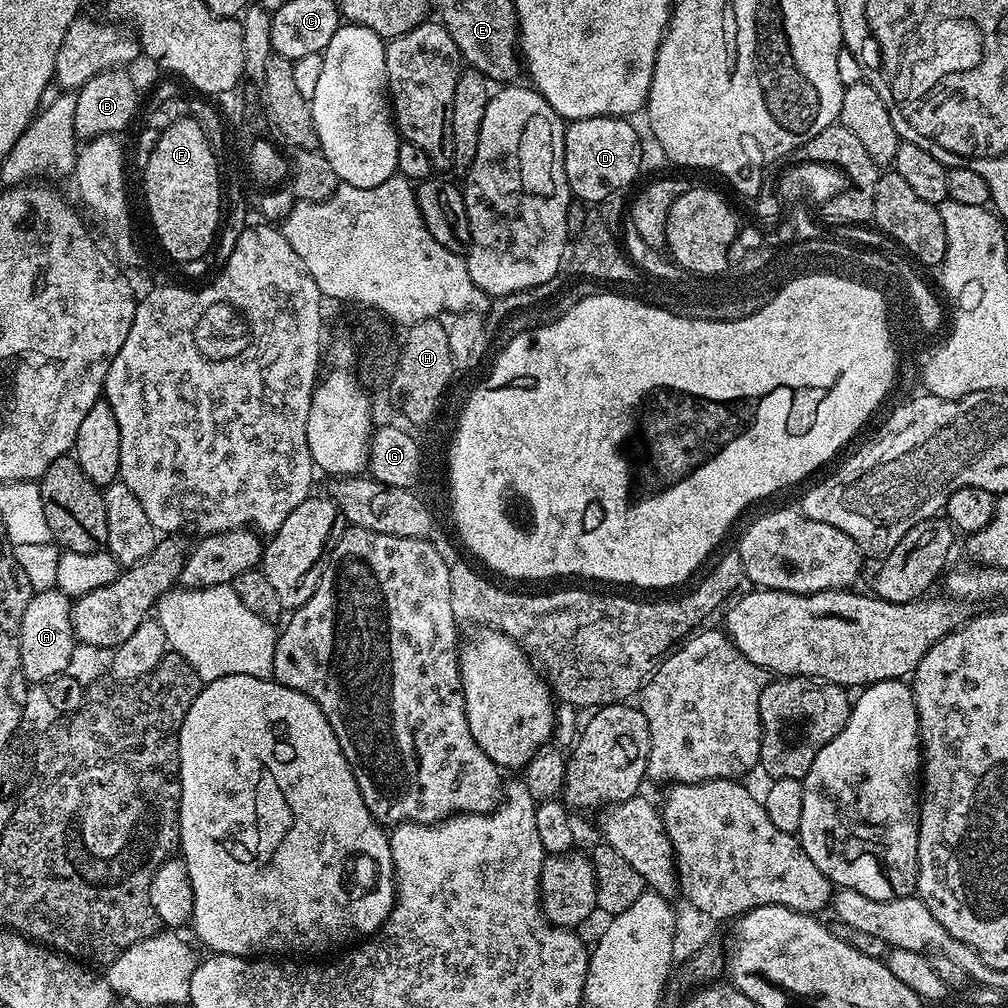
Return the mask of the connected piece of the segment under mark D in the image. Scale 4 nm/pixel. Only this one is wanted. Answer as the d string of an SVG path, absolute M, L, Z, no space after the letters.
M599 116L573 120L564 130L566 178L577 201L599 205L606 194L624 192L642 172L641 140L628 118Z

